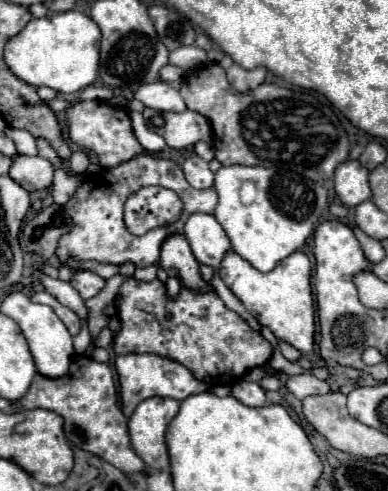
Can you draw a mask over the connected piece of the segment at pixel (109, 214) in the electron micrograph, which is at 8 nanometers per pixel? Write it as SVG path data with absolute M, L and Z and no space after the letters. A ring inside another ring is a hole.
M152 154L136 156L112 170L100 170L98 174L88 176L84 180L84 184L76 190L76 194L66 202L64 210L70 214L74 226L72 226L70 234L64 234L60 238L56 256L60 258L60 262L74 256L78 260L98 260L104 264L106 262L110 262L110 264L134 262L138 268L158 264L160 262L160 246L162 246L164 238L172 232L182 234L184 222L190 214L194 214L194 212L212 214L216 208L216 202L218 202L216 190L214 188L206 188L206 190L192 188L186 182L182 168L176 162L154 158ZM144 186L162 186L162 188L174 190L178 194L178 198L182 200L184 210L176 222L158 226L158 228L146 232L144 236L134 236L124 226L124 202L130 194L134 194L136 190L140 190Z

